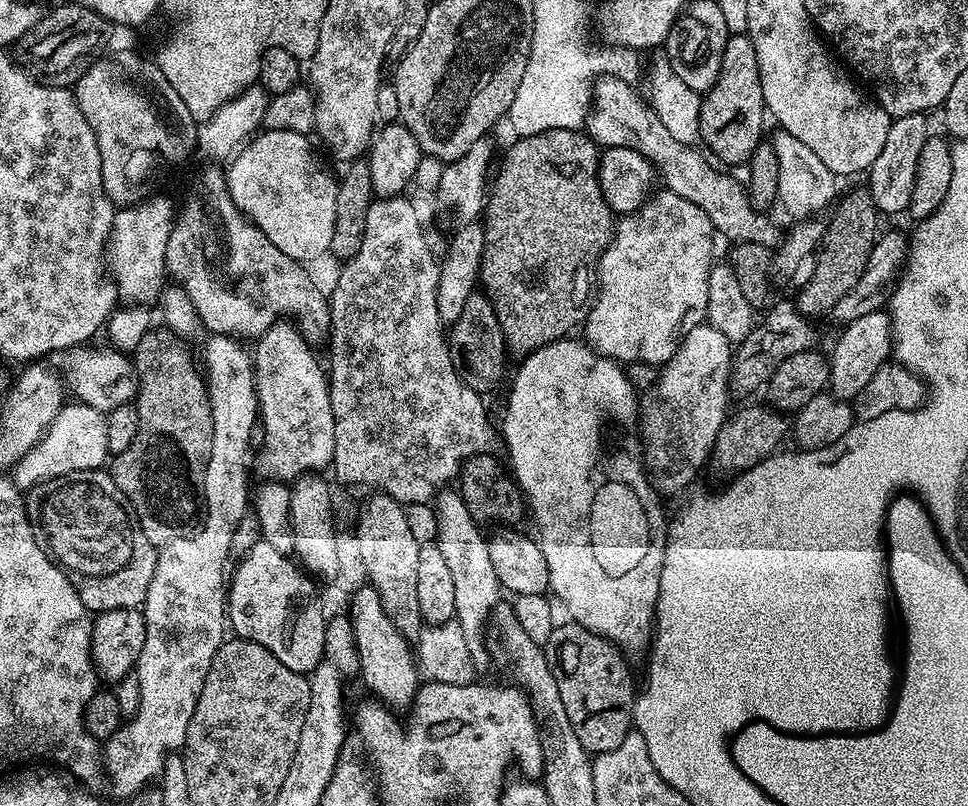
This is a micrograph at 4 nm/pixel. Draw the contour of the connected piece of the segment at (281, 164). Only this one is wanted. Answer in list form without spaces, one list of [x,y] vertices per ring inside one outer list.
[[[266,130],[234,157],[228,171],[231,198],[271,242],[301,262],[329,253],[335,228],[338,180],[316,156],[308,136],[293,131]]]

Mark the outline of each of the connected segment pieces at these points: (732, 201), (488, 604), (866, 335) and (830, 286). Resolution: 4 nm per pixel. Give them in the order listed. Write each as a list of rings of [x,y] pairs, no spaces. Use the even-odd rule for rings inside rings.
[[[600,74],[595,77],[590,88],[590,111],[586,121],[587,135],[604,148],[629,148],[638,150],[656,169],[659,179],[664,179],[663,187],[669,192],[694,202],[710,218],[713,229],[720,232],[728,242],[745,244],[754,242],[772,250],[781,243],[782,232],[774,221],[768,217],[767,211],[756,208],[748,197],[744,184],[734,182],[725,171],[718,172],[701,155],[700,148],[686,146],[686,142],[678,142],[662,126],[662,118],[652,108],[647,99],[644,100],[635,92],[629,81]]]
[[[451,488],[443,489],[436,498],[434,508],[436,514],[436,543],[450,569],[454,580],[454,600],[456,619],[462,626],[467,644],[478,644],[483,640],[484,633],[480,628],[492,609],[499,603],[502,589],[497,582],[497,574],[490,563],[488,542],[471,516],[471,507],[463,501],[459,491]],[[500,595],[500,597],[498,597]]]
[[[884,310],[862,314],[862,318],[843,325],[842,331],[844,333],[837,338],[832,354],[830,353],[827,387],[839,400],[852,402],[862,386],[866,386],[866,382],[870,382],[870,378],[874,378],[874,374],[878,374],[878,370],[889,363],[893,355],[892,318]]]
[[[867,187],[854,189],[844,201],[842,200],[835,205],[836,213],[830,218],[827,217],[824,239],[820,241],[820,247],[814,256],[816,269],[813,270],[812,277],[805,282],[804,289],[794,296],[795,307],[803,317],[815,318],[814,316],[820,316],[823,312],[824,315],[831,313],[838,298],[842,298],[842,294],[846,294],[846,290],[853,288],[858,278],[862,278],[866,262],[878,239],[878,213]]]

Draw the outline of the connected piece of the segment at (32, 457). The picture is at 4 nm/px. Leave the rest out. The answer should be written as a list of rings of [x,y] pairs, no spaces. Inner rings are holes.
[[[79,402],[65,403],[60,411],[51,417],[37,444],[25,453],[19,461],[19,479],[36,480],[39,476],[52,476],[68,467],[72,472],[100,470],[109,459],[108,421],[105,413]],[[104,459],[105,464],[104,464]]]

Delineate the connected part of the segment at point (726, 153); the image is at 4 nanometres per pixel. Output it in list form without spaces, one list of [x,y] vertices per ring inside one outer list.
[[[732,34],[729,35],[726,46],[724,47],[724,53],[722,54],[722,66],[720,67],[720,73],[718,78],[714,82],[712,89],[706,93],[703,93],[700,101],[700,139],[703,147],[713,152],[724,166],[744,166],[747,165],[748,159],[754,154],[756,147],[762,142],[762,136],[760,131],[764,128],[764,116],[766,120],[766,109],[764,107],[764,95],[762,94],[762,82],[760,81],[760,71],[758,70],[758,54],[754,54],[754,42],[746,34]]]

